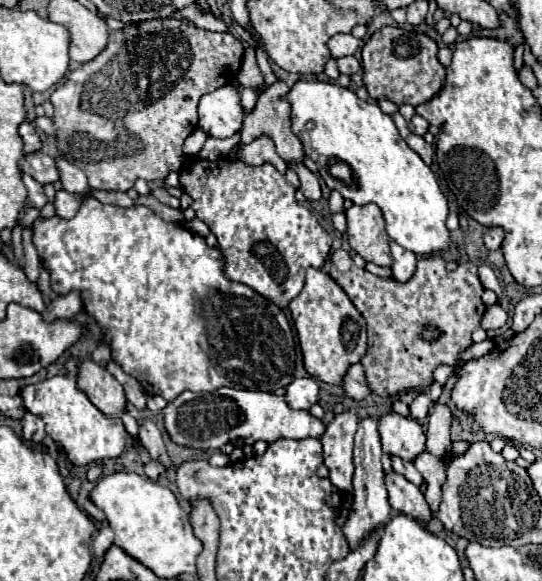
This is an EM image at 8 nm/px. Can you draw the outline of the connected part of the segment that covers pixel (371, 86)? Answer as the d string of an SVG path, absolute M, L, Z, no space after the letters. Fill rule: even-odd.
M384 26L370 36L362 48L362 68L364 68L364 86L374 100L386 98L394 104L412 104L418 106L430 100L444 84L446 68L436 58L436 42L414 30L404 30L400 26ZM414 86L414 90L406 90Z

